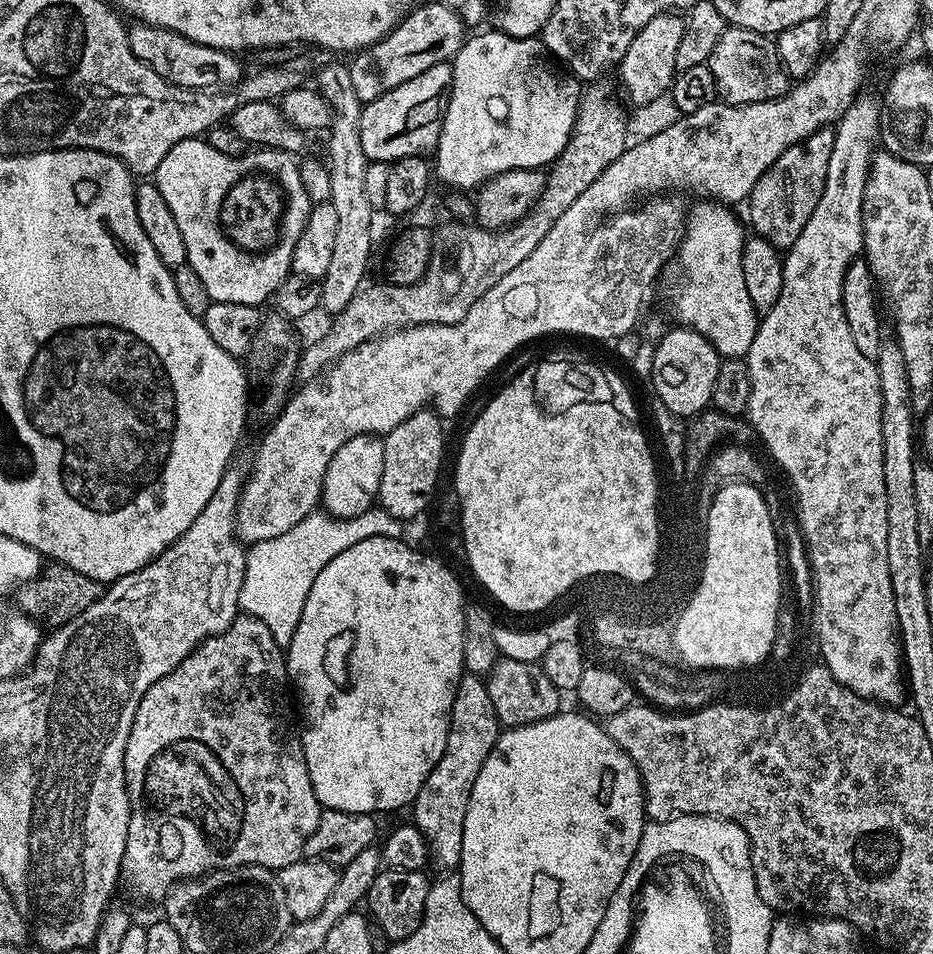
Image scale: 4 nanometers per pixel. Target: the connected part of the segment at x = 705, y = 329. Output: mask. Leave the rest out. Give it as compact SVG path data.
M704 202L708 204L696 205L686 216L686 227L684 235L680 241L680 247L676 249L674 259L667 265L666 271L662 276L662 284L664 280L664 296L668 299L668 304L672 307L672 312L676 315L675 323L685 328L692 328L698 334L702 334L714 346L714 350L722 358L744 358L747 357L750 350L750 342L754 342L754 334L758 323L758 314L754 310L754 306L750 302L750 294L746 294L746 282L742 278L742 254L744 253L744 241L746 239L746 228L740 220L735 216L731 207L725 206L719 202Z

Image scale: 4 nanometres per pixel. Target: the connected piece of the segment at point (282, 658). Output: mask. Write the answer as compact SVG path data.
M237 615L234 622L230 622L230 626L226 630L222 630L220 634L214 634L210 638L206 638L200 645L192 651L188 657L182 662L178 662L178 666L174 666L174 670L170 670L170 674L166 674L162 678L158 678L158 682L154 682L154 686L150 686L150 690L146 690L146 694L142 694L142 702L138 702L138 710L134 714L134 722L130 726L130 738L126 742L126 750L124 751L124 777L126 778L126 786L128 787L128 801L130 802L130 822L128 823L128 833L126 834L126 850L124 857L120 863L120 874L122 884L129 888L134 895L140 900L156 900L163 901L168 895L174 884L179 884L185 878L193 876L207 876L210 872L217 872L223 868L241 868L242 866L262 866L279 870L290 866L294 862L298 862L304 856L304 847L310 838L310 834L314 834L314 830L318 827L318 818L320 817L322 806L318 802L318 798L314 794L314 786L310 782L310 770L306 766L306 758L304 757L304 745L301 737L292 729L292 724L288 721L288 692L290 696L290 681L288 679L288 666L286 663L285 649L278 646L278 642L274 642L274 634L270 634L270 630L264 623L258 622L258 618Z

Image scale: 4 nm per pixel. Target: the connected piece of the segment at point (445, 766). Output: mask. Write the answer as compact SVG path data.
M461 676L452 707L452 719L448 721L446 750L442 758L438 758L438 766L434 766L426 782L422 782L410 805L411 823L416 825L428 843L429 861L444 868L440 870L456 870L460 867L462 826L466 826L470 790L474 790L474 778L478 778L478 770L482 770L486 758L490 758L490 750L494 750L501 731L502 725L498 714L494 712L494 702L490 702L487 683L479 676Z

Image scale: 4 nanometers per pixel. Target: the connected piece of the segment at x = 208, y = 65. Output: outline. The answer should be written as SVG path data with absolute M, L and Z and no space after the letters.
M136 22L133 25L128 28L130 50L134 50L136 57L146 62L146 66L150 66L154 74L166 78L166 82L201 90L224 90L240 83L242 71L240 72L240 64L236 61L239 59L233 53L223 52L214 46L202 46L174 30L166 30L153 24Z

